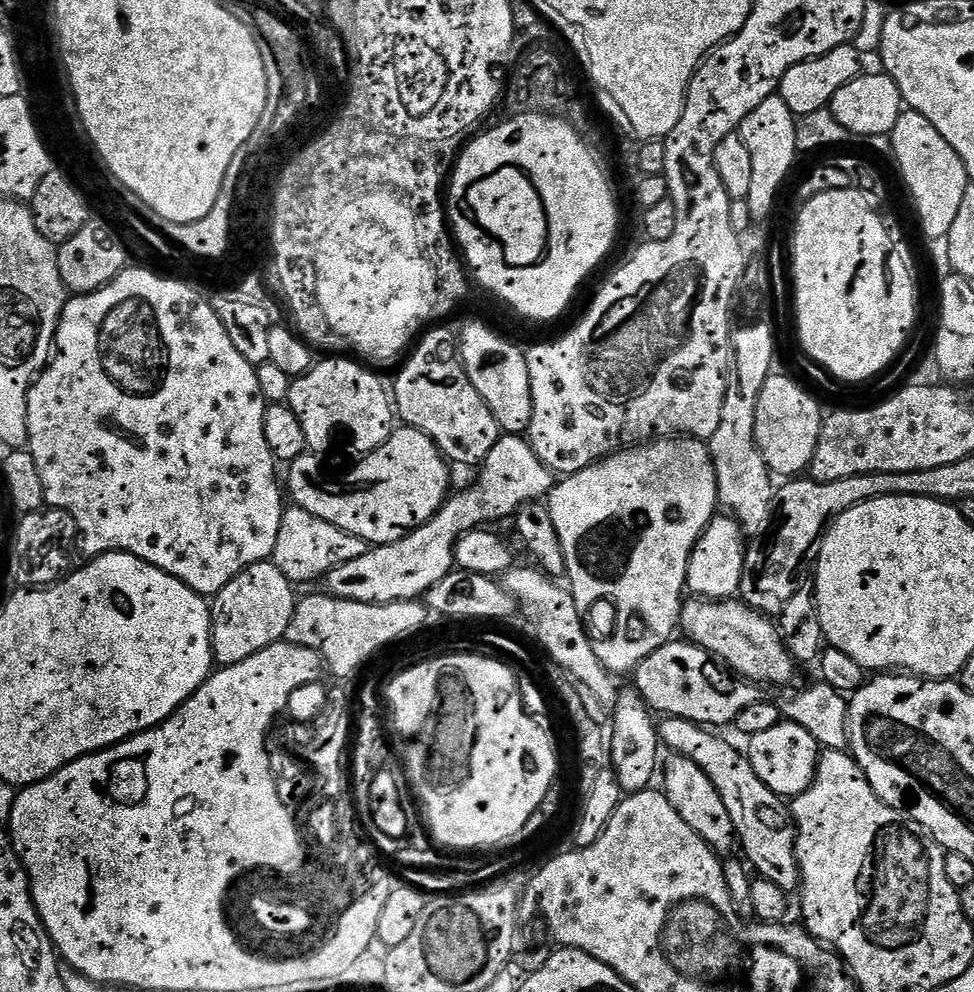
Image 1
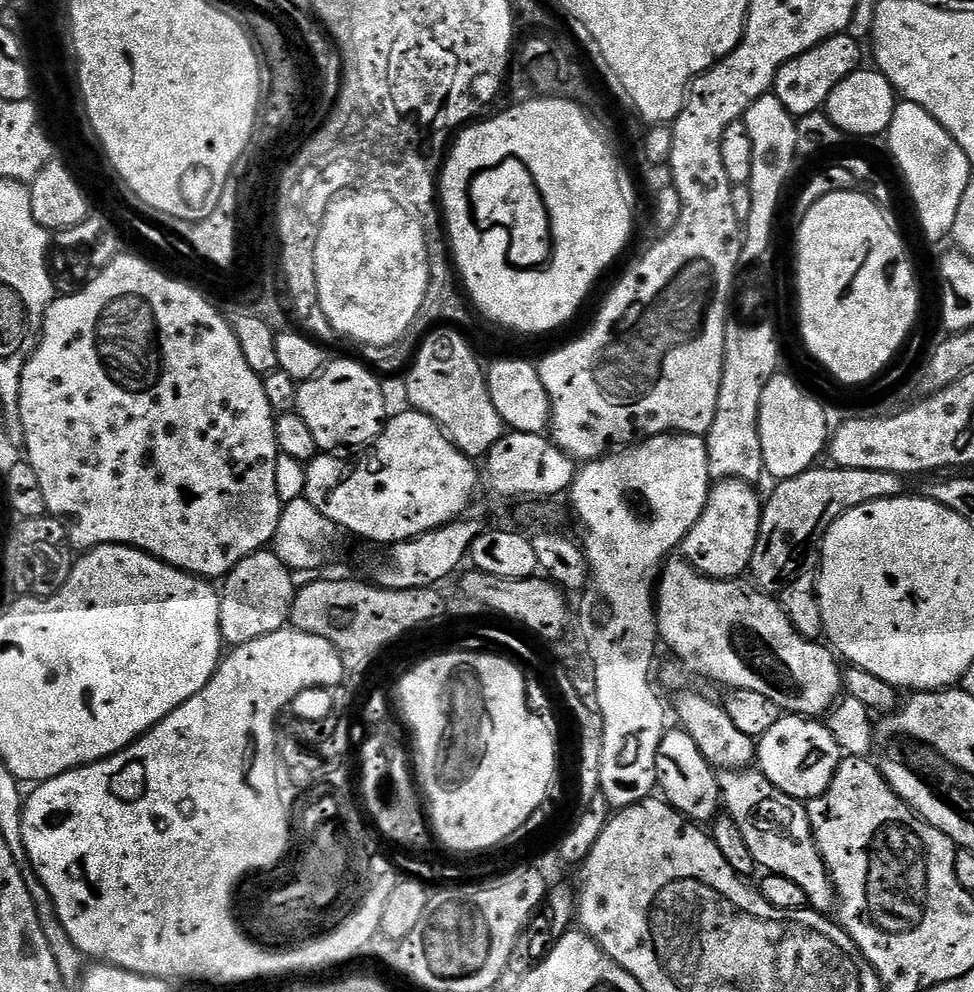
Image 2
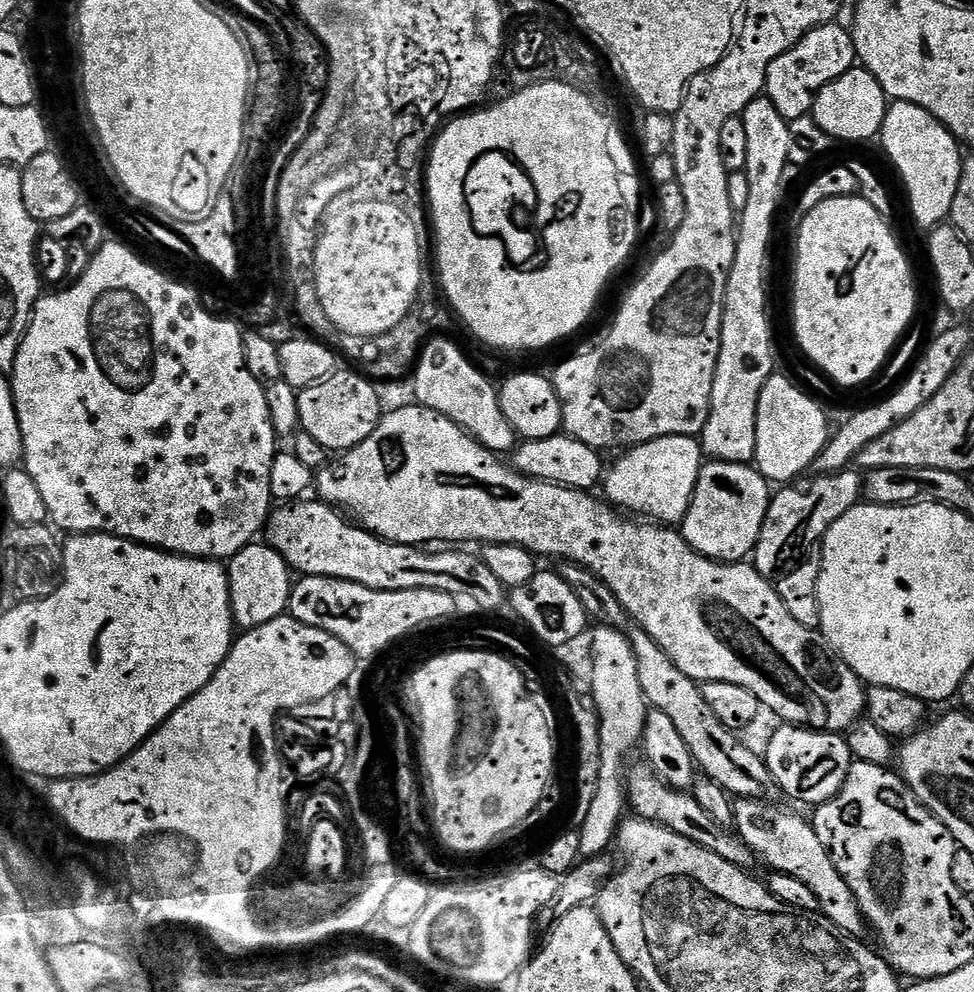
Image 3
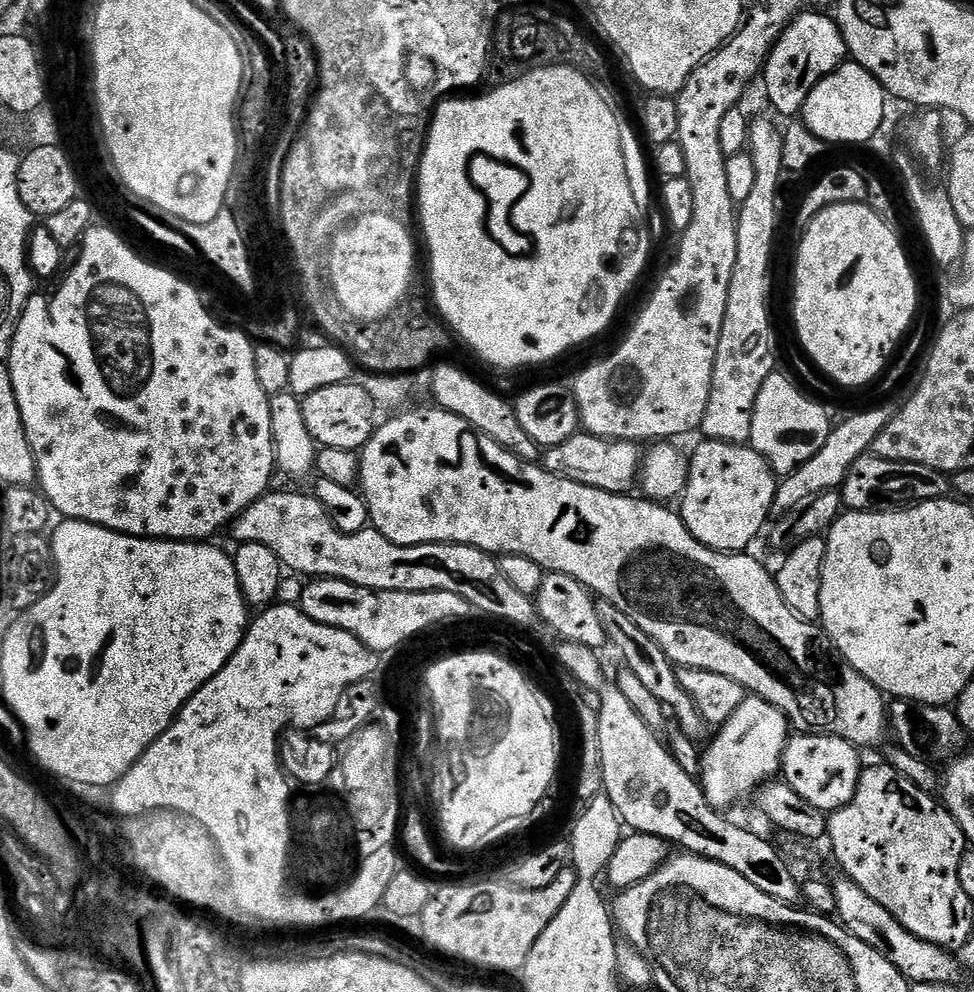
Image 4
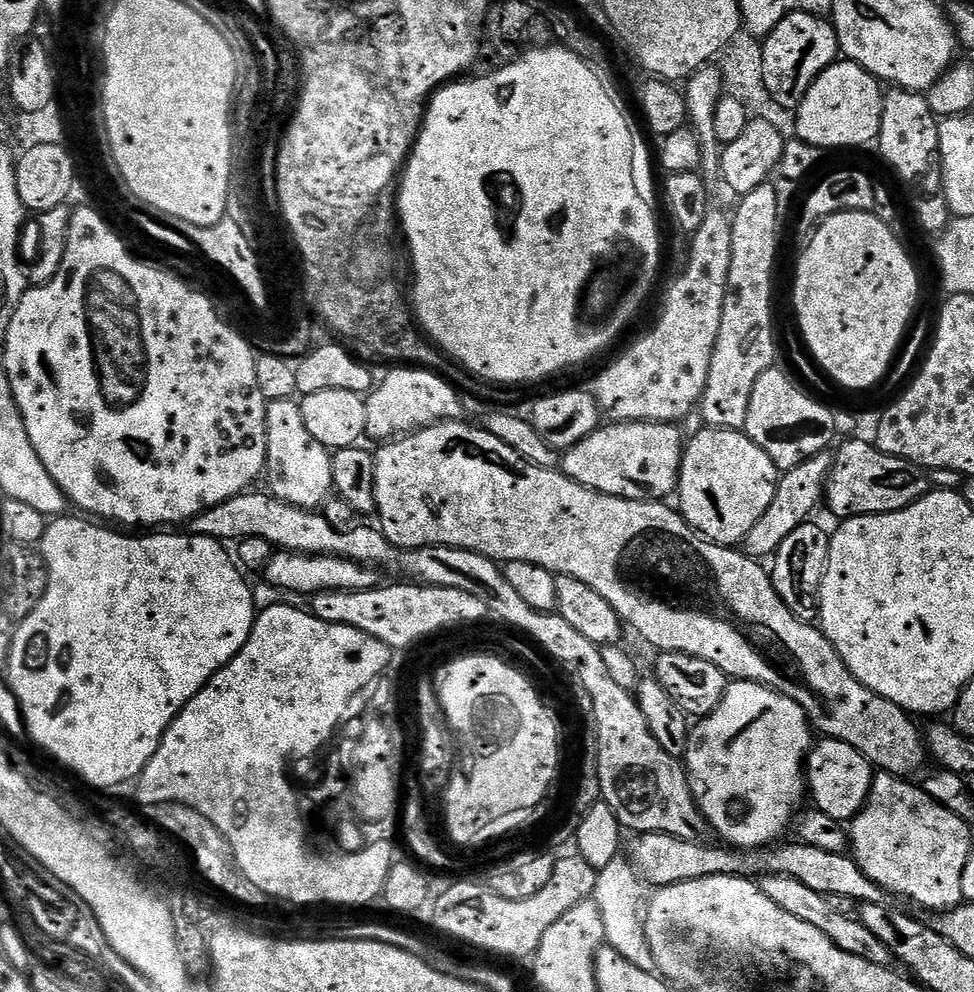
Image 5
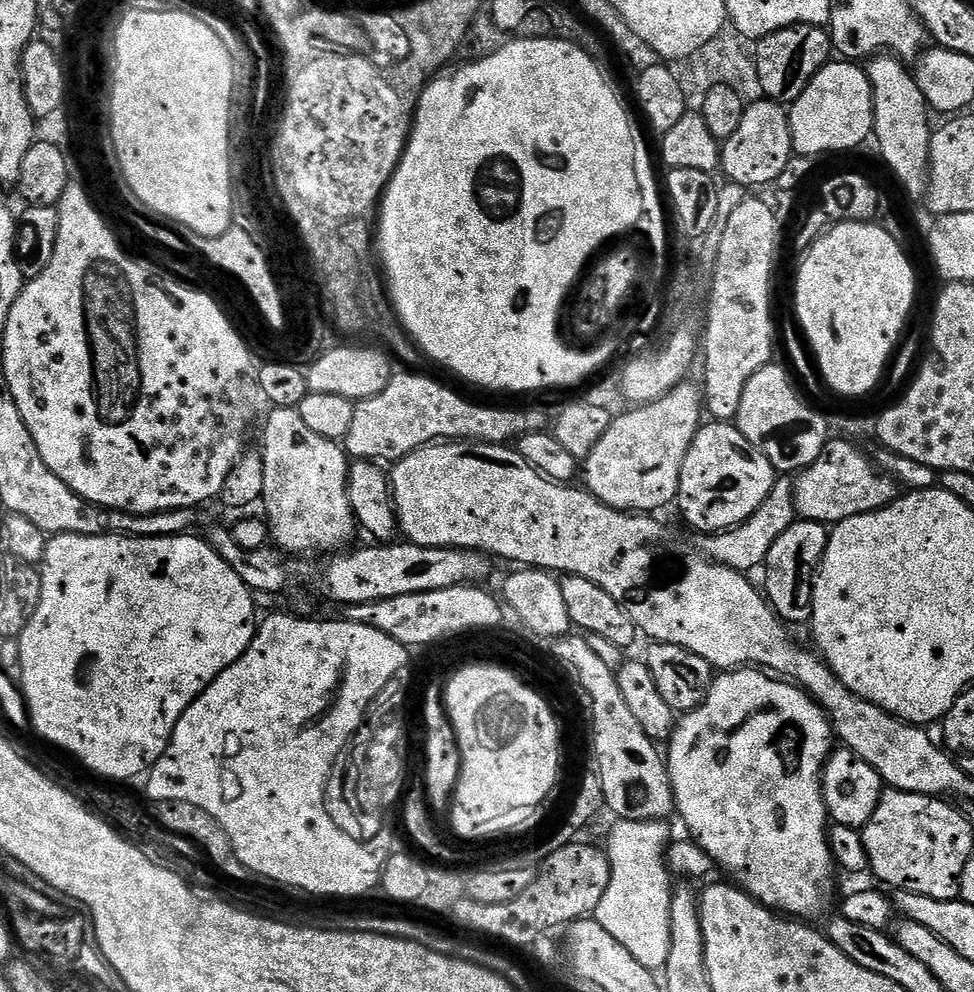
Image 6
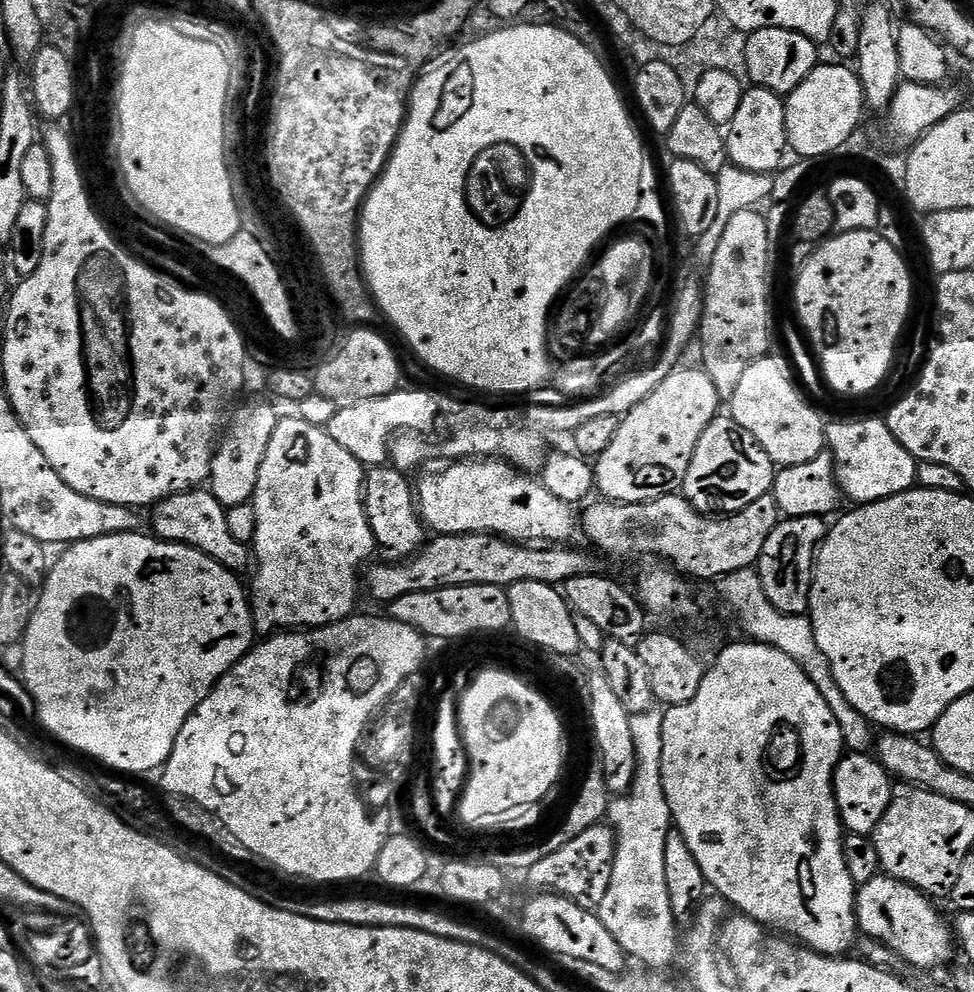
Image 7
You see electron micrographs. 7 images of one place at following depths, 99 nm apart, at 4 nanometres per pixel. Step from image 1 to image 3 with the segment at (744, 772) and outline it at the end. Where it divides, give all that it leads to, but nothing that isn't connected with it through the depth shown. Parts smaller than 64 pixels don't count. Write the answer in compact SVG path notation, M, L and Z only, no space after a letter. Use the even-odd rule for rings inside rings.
M740 798L735 801L734 828L744 844L760 859L769 864L773 873L793 876L813 890L821 903L820 912L842 930L859 937L866 928L863 912L856 895L834 866L832 856L822 846L822 838L813 830L807 819L803 820L796 812L787 812L776 802Z

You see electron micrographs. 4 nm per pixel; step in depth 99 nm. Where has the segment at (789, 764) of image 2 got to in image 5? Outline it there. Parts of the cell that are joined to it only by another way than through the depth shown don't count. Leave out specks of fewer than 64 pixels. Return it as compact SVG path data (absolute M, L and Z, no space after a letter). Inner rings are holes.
M821 739L808 753L806 761L806 788L810 793L811 803L818 810L850 822L864 809L868 795L872 793L874 769L866 757L854 746L841 740ZM821 743L821 744L820 744Z

